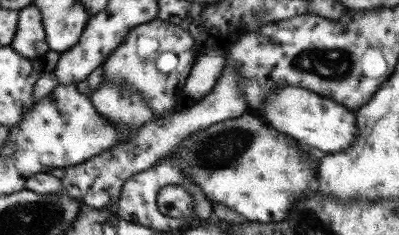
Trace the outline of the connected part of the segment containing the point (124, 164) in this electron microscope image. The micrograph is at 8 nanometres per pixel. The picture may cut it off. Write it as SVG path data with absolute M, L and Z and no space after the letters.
M231 65L224 67L220 77L215 81L215 86L188 109L175 114L171 113L157 121L147 121L136 129L128 140L123 140L123 142L119 142L110 149L73 167L67 166L60 178L62 192L80 201L83 205L105 209L109 203L115 204L117 202L123 183L127 178L151 168L161 158L168 156L190 134L198 130L205 130L212 124L248 113L248 106L242 98L242 92L240 92L238 74L236 74L236 70L231 71L231 69Z

